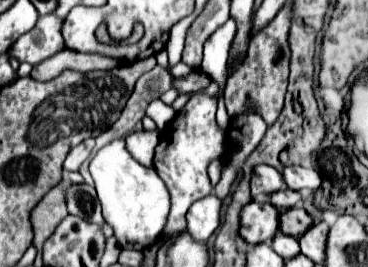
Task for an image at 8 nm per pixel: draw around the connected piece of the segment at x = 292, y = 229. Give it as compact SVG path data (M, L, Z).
M304 208L286 210L282 214L282 232L288 234L288 236L300 238L312 224L314 224L314 220L312 220L312 216Z

